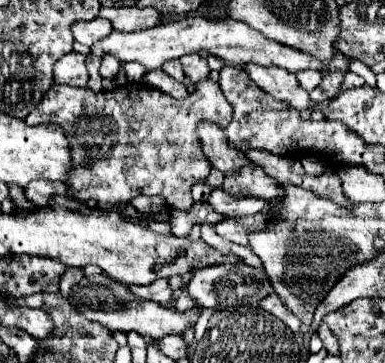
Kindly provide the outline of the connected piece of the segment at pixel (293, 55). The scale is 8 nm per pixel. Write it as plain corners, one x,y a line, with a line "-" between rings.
184,17
180,21
166,21
162,25
156,25
152,29
134,31
134,33
110,33
106,39
96,41
90,47
90,53
96,57
114,55
118,61
128,63
136,61
144,65
146,69
160,69
166,61
178,59
188,53
210,53
220,57
228,65
240,65
240,63
258,63
258,65
276,65
284,67
292,73
298,69
320,69
318,59
310,59
310,55
302,55
302,51
294,51
290,47
282,47
280,43
274,43
266,39
262,33
252,31
242,21
234,19
204,19
204,17

